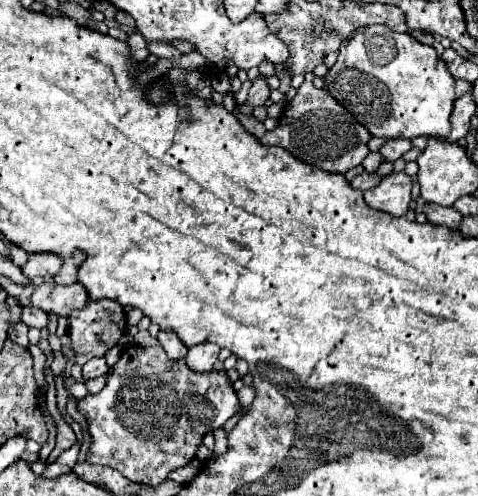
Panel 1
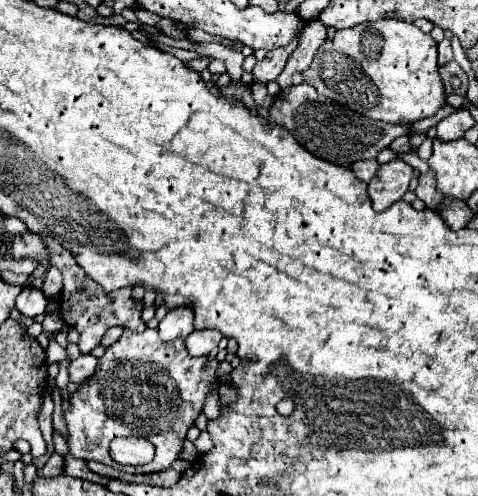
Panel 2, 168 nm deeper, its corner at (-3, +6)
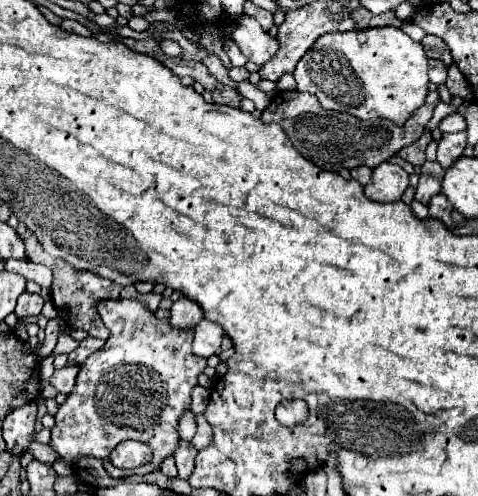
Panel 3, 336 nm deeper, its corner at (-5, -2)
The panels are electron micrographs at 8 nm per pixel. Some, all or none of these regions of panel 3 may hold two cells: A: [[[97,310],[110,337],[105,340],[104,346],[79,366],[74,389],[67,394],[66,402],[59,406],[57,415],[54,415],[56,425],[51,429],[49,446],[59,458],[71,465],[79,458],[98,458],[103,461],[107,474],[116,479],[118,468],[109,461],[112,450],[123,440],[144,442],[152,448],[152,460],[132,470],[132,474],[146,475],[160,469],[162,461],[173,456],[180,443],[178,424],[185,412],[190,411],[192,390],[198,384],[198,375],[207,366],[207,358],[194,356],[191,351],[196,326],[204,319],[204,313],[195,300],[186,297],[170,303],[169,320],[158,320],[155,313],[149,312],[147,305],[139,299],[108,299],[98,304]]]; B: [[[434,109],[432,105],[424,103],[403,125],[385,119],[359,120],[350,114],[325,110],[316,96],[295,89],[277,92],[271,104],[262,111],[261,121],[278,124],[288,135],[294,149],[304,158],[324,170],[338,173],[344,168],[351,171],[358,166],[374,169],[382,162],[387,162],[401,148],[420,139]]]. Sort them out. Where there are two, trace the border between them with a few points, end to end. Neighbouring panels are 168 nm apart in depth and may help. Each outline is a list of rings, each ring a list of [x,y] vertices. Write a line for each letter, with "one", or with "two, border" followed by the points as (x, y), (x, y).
A: two, border (169, 320), (168, 322), (173, 327), (194, 329)
B: one

